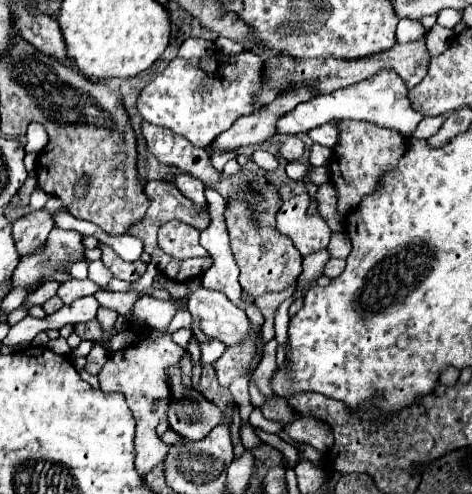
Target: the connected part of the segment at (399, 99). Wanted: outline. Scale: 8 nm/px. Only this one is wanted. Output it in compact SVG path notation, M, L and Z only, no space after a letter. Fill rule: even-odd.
M381 70L379 74L375 74L375 78L357 82L357 86L345 86L345 88L333 90L331 94L317 94L309 102L301 102L299 106L295 106L295 110L279 116L277 132L279 134L309 132L321 124L339 122L345 118L347 120L367 120L377 126L397 130L403 138L411 138L417 124L423 120L423 114L411 108L411 102L407 98L407 86L395 74L395 70Z

